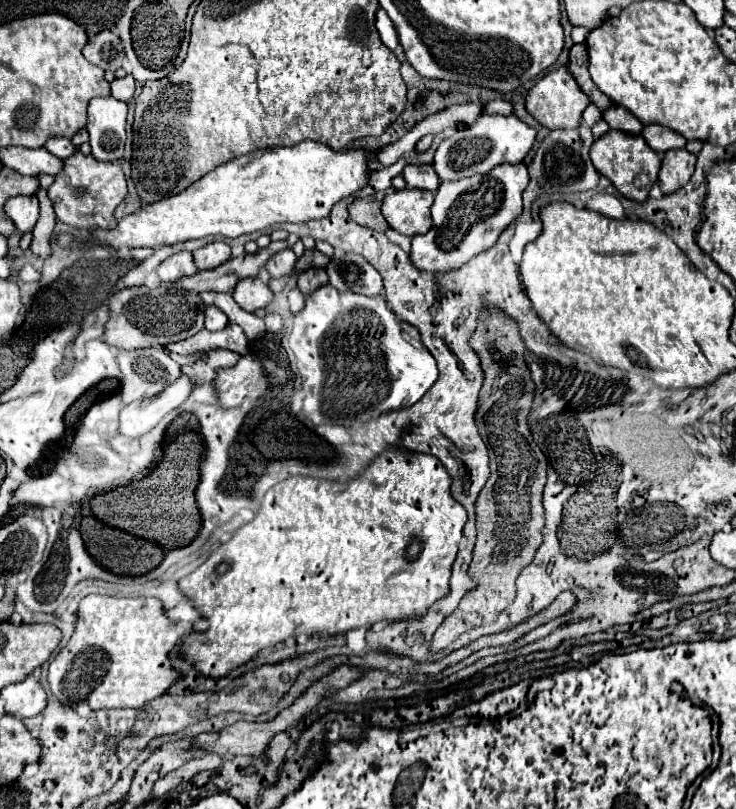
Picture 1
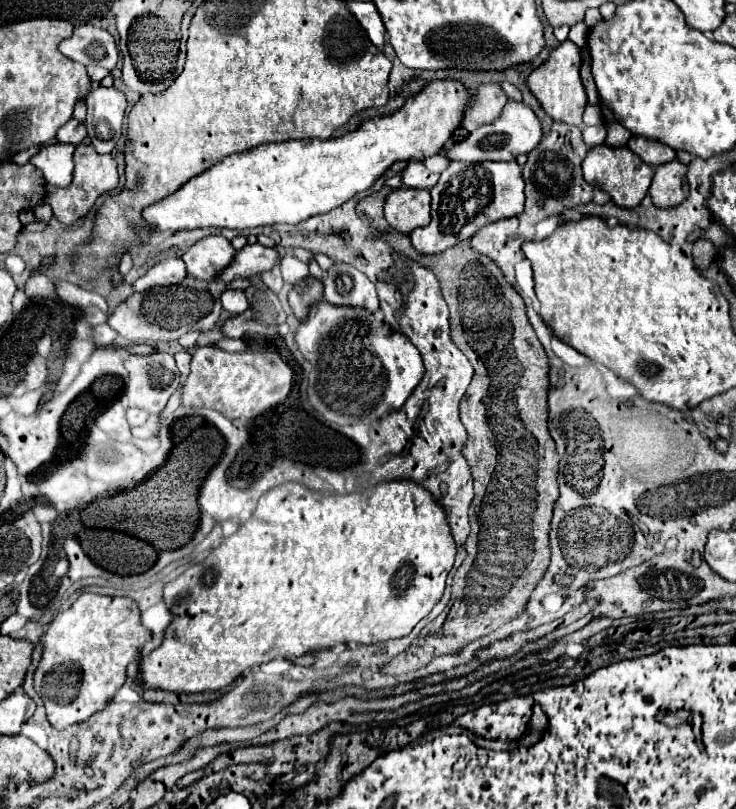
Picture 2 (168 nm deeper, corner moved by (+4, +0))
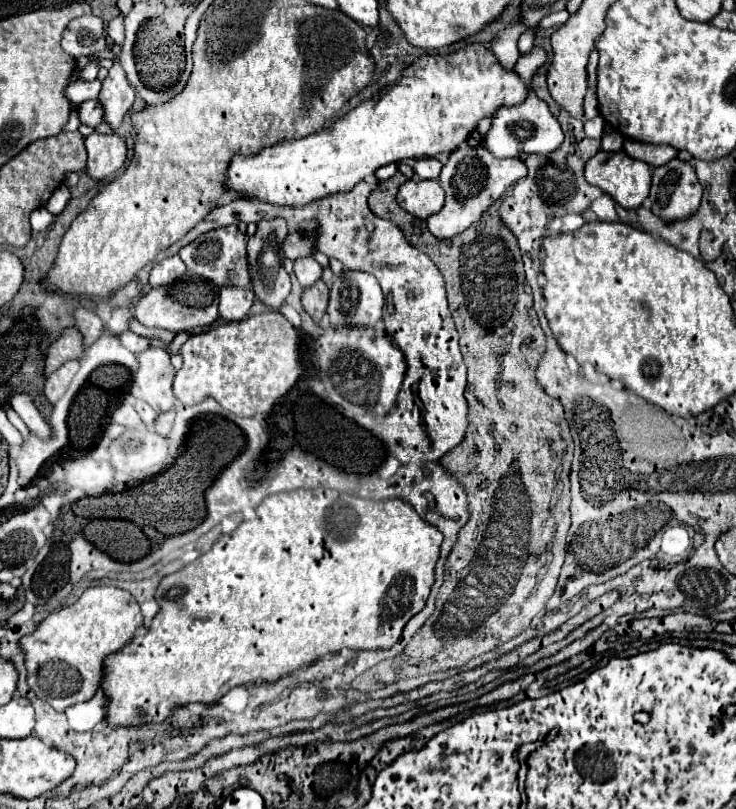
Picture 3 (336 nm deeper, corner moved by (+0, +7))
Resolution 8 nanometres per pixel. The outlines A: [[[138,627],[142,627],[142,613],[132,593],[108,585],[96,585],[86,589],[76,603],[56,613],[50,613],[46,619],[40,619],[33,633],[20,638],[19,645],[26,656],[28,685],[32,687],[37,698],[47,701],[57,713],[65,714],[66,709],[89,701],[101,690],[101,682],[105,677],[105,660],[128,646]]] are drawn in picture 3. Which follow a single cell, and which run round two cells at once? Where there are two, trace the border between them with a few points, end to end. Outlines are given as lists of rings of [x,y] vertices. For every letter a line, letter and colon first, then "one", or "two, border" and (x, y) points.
A: one

